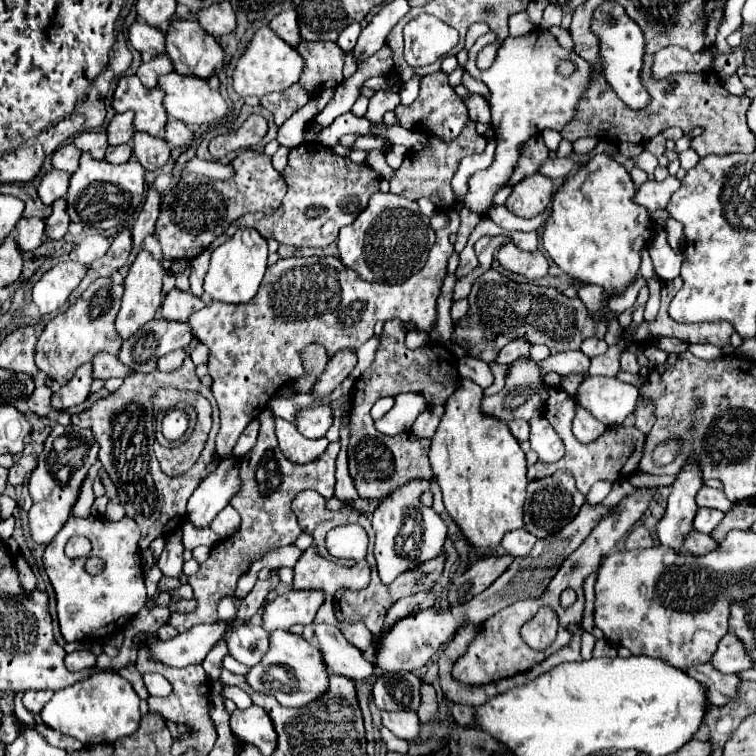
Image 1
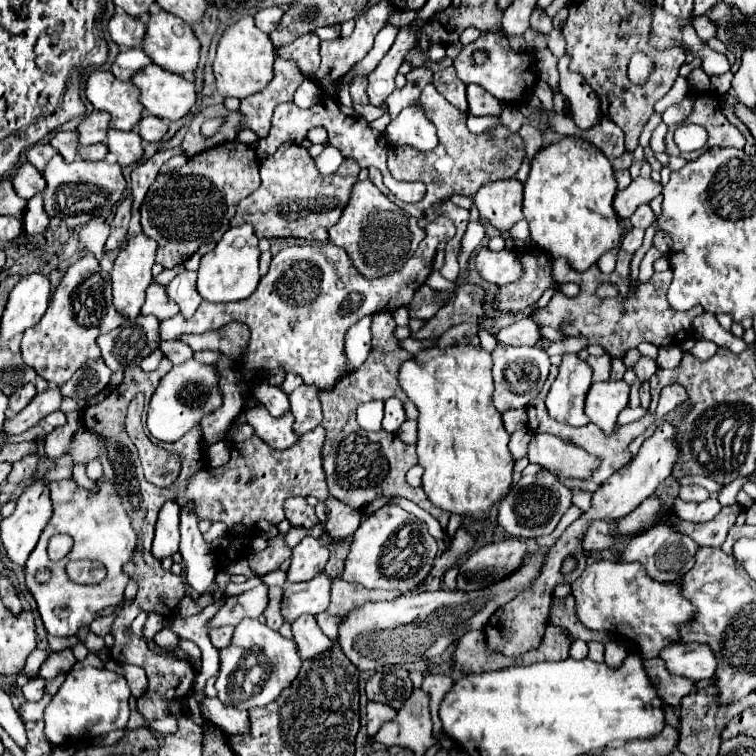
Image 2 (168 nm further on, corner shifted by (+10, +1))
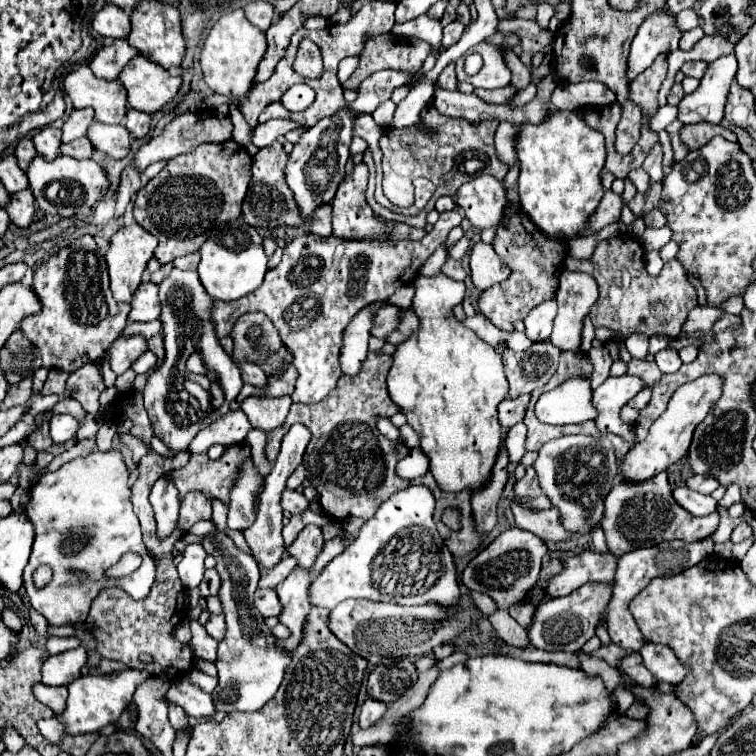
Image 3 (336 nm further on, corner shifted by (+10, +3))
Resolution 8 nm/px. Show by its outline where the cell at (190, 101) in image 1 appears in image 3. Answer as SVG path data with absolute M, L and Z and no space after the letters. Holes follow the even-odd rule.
M135 56L119 74L121 84L127 88L127 102L131 108L147 112L147 114L155 114L159 112L165 104L169 104L181 90L181 76L173 76L169 74L169 70L161 68L159 64L153 64L151 60L147 60L145 56Z

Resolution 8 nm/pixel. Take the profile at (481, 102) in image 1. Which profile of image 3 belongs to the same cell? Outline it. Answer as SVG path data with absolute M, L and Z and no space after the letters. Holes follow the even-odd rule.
M449 64L449 66L441 72L441 76L439 76L437 84L441 84L441 88L449 88L451 92L453 92L453 90L457 90L457 74L455 74L455 64Z

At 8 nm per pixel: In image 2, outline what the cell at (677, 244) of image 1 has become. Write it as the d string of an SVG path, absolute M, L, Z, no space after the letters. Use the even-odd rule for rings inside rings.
M643 204L643 206L639 206L637 210L635 210L635 214L629 218L629 222L631 222L631 226L635 226L635 228L649 228L651 226L651 222L653 222L653 210L649 208L649 204Z

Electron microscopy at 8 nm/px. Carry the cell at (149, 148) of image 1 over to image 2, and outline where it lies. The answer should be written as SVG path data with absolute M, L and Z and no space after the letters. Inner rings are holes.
M109 130L107 132L107 148L117 156L119 166L129 166L143 156L143 140L137 132L119 132Z

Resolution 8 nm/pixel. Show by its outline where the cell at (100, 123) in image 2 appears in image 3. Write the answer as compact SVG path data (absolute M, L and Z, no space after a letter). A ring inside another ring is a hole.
M93 108L73 110L69 120L63 124L63 142L67 144L71 140L77 140L77 138L85 136L91 122L93 122Z

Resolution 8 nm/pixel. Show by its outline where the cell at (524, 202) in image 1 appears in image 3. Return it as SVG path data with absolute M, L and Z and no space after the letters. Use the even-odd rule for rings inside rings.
M481 174L459 188L455 202L465 210L475 228L495 228L501 222L501 216L505 216L505 208L509 208L505 192L503 182Z

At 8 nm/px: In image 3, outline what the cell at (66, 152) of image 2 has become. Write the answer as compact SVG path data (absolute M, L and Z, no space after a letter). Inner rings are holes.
M47 126L33 136L33 142L35 142L35 150L41 156L45 156L45 160L55 160L61 148L61 130Z

